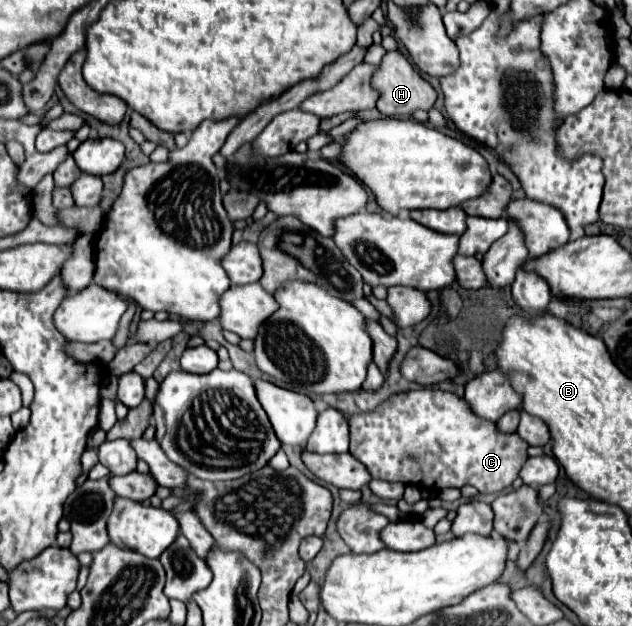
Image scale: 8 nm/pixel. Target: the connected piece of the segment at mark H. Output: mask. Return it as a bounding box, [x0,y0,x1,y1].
[372,50,436,116]

